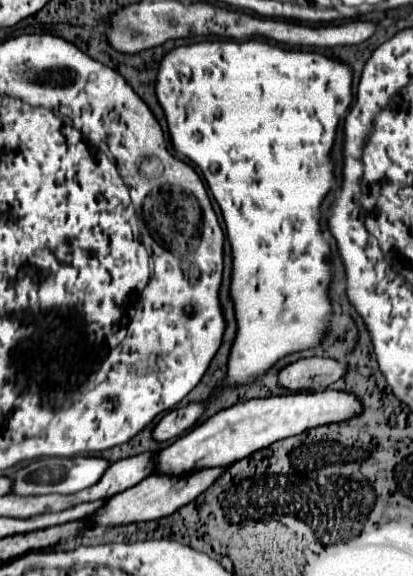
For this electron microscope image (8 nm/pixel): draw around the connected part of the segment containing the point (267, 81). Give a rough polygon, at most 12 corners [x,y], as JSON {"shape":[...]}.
{"shape":[[266,41],[158,65],[232,247],[226,385],[330,331],[352,67]]}

